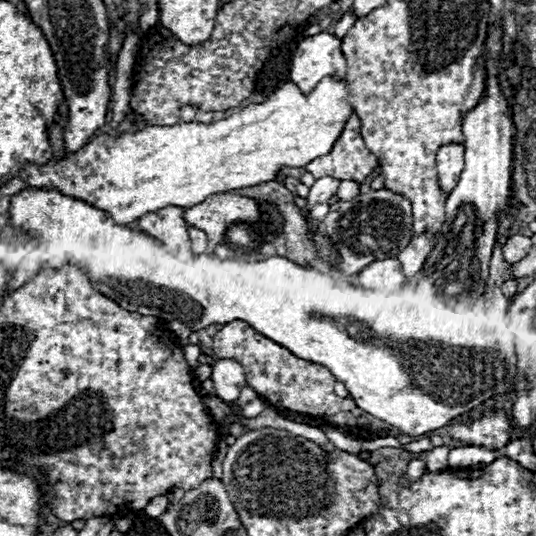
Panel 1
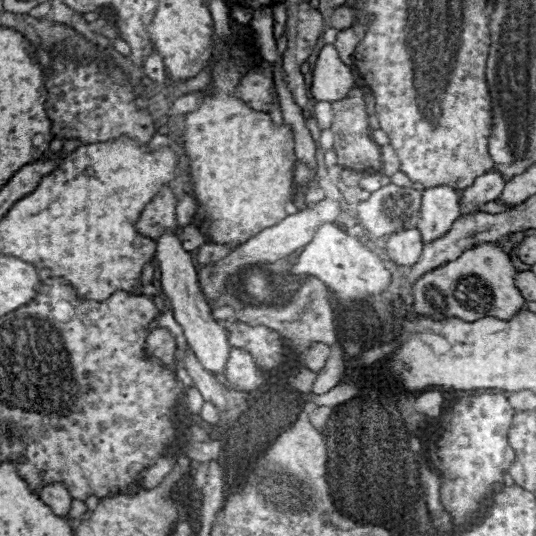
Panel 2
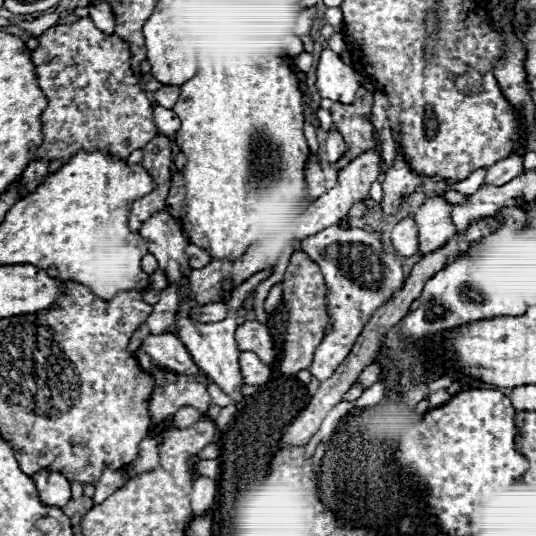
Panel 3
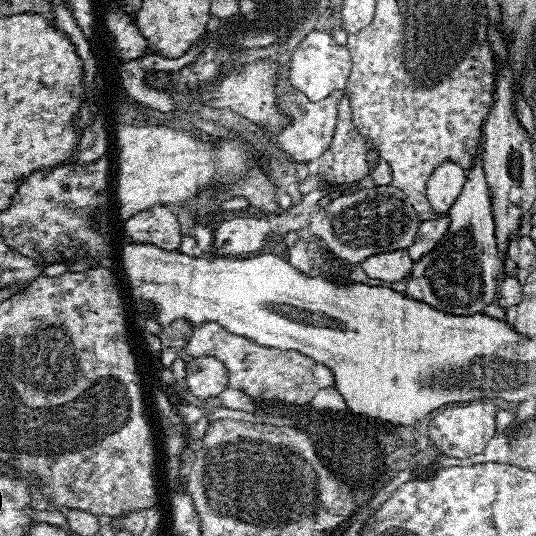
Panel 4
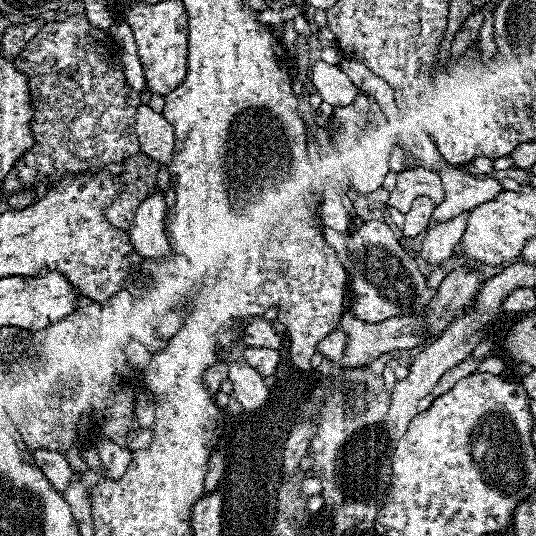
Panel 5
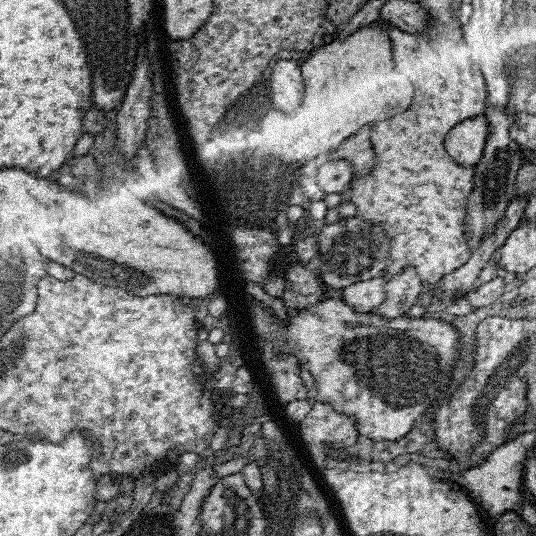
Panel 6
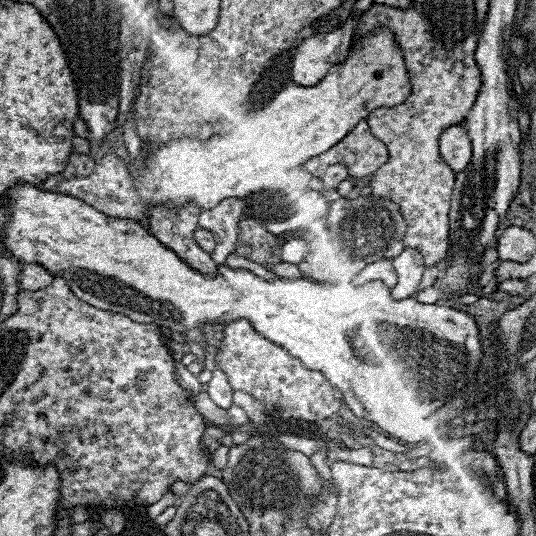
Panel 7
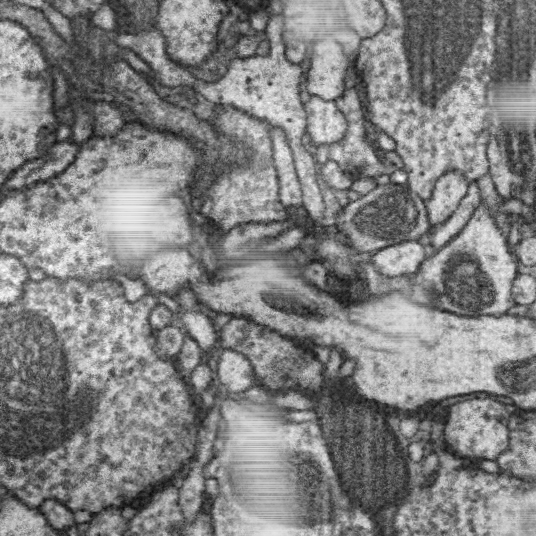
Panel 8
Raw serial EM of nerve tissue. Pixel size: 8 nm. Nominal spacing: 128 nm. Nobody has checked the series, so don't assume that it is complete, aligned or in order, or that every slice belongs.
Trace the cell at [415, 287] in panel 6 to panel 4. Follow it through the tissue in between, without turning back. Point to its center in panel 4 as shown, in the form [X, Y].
[432, 231]

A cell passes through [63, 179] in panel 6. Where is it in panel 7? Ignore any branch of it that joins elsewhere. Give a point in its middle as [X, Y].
[80, 164]

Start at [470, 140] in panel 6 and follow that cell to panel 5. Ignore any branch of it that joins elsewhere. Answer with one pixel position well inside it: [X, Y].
[437, 249]

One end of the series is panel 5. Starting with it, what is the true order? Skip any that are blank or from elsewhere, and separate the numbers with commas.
5, 3, 2, 8, 4, 1, 7, 6

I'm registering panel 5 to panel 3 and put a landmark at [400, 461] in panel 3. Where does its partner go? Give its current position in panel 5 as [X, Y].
[408, 456]

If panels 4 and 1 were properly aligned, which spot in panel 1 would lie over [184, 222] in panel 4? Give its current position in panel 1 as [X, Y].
[192, 219]

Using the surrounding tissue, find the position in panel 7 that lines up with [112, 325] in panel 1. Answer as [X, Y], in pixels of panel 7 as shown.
[109, 330]

